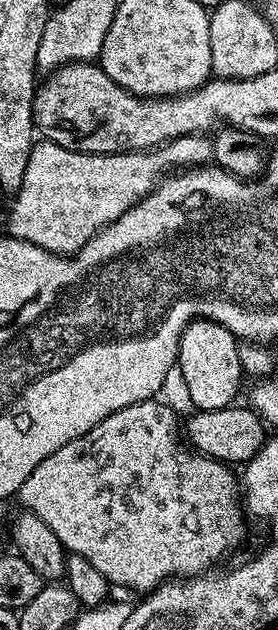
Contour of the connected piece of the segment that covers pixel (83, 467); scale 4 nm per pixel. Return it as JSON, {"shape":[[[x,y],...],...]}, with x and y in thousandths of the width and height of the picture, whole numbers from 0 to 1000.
{"shape":[[[583,635],[493,638],[460,648],[432,648],[417,654],[403,654],[403,660],[360,667],[360,673],[345,673],[345,679],[302,686],[302,692],[230,705],[230,711],[201,711],[201,717],[187,717],[187,724],[144,730],[144,737],[129,737],[129,743],[115,743],[115,756],[101,756],[101,762],[86,762],[86,768],[65,776],[58,786],[58,797],[68,797],[68,805],[79,810],[144,819],[144,825],[158,825],[158,832],[173,832],[173,838],[187,838],[187,844],[201,844],[216,863],[234,867],[248,878],[302,883],[302,889],[324,890],[396,922],[399,932],[410,933],[442,930],[453,937],[536,940],[612,919],[691,917],[766,906],[795,894],[784,890],[809,879],[835,878],[867,863],[871,852],[885,848],[892,822],[878,814],[874,798],[863,795],[860,760],[849,752],[827,748],[838,744],[817,735],[784,733],[770,727],[745,727],[737,721],[716,721],[694,711],[673,713],[665,706],[655,710],[640,703],[647,663],[640,670],[622,648],[568,637]]]}

